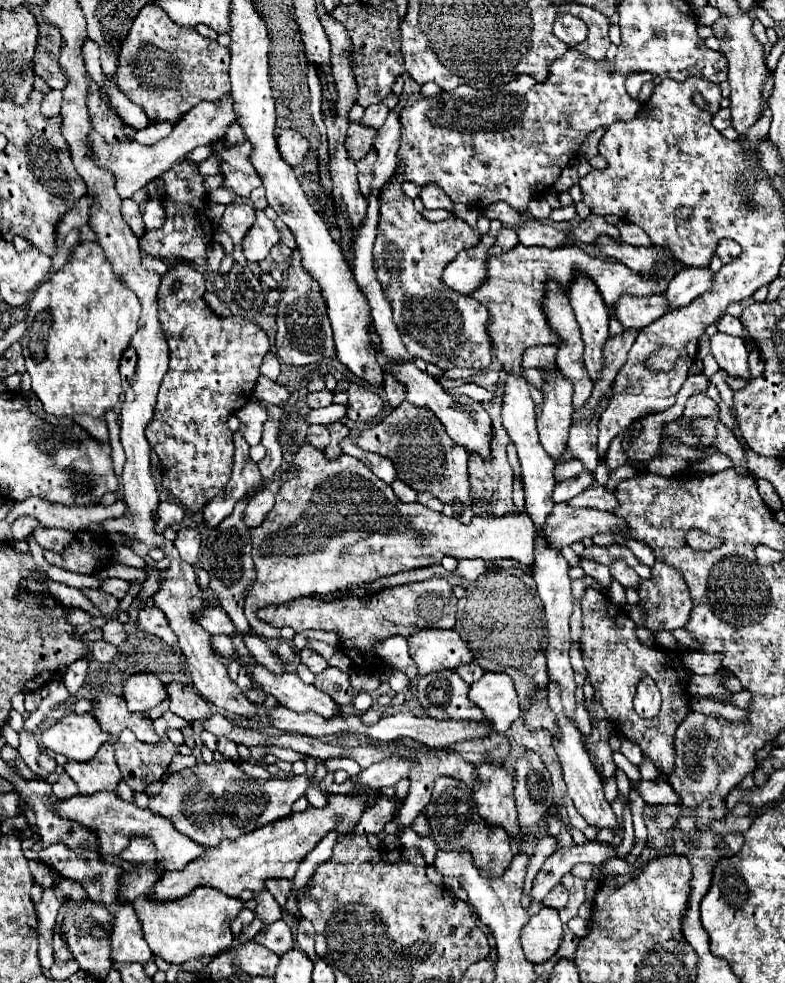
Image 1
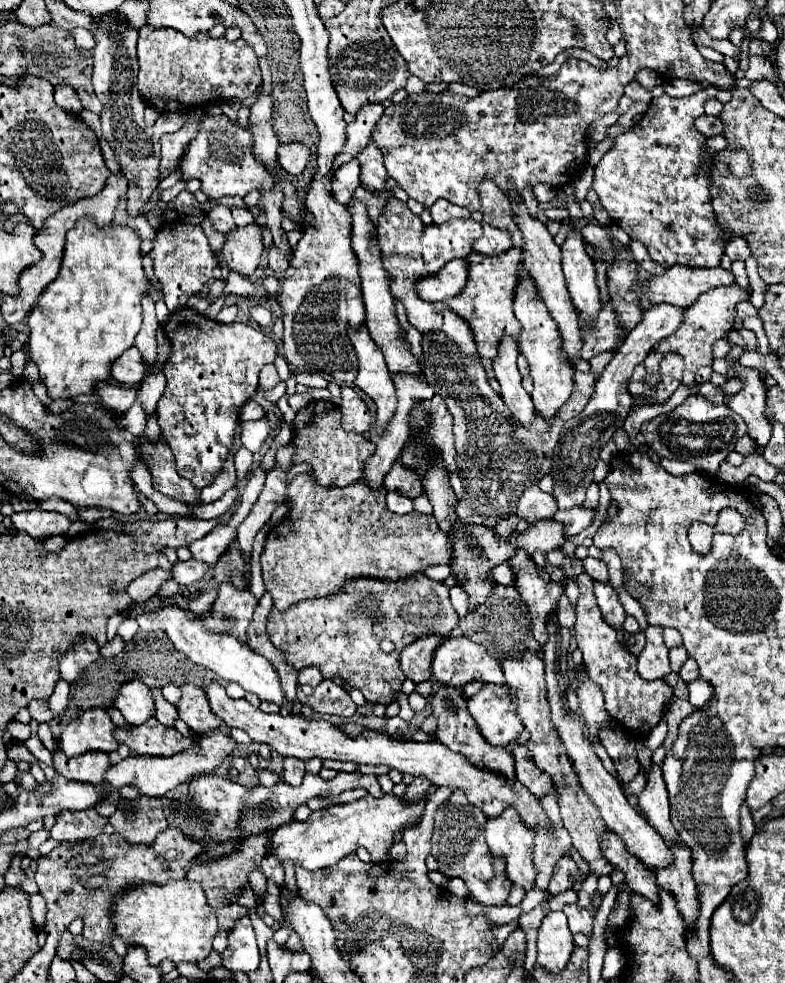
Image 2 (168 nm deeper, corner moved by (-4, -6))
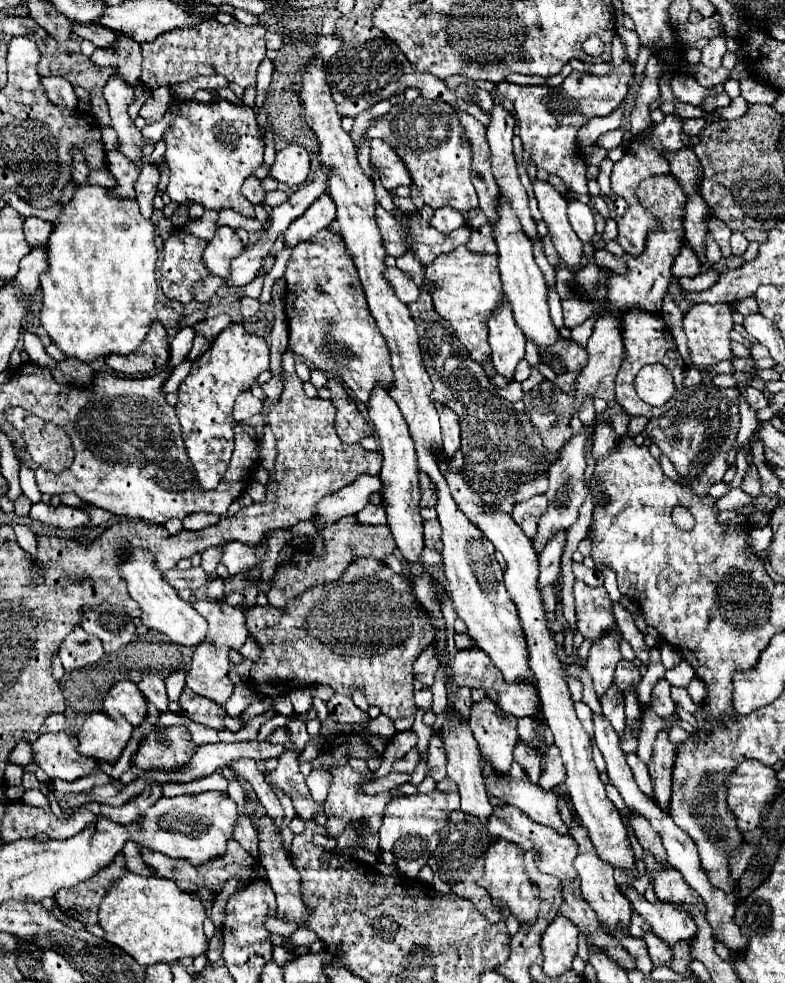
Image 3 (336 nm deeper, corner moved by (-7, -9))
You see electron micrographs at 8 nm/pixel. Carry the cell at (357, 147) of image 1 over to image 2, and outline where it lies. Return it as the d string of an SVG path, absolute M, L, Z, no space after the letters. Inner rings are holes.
M351 160L347 164L343 164L337 172L335 172L335 180L333 180L333 194L341 204L347 204L353 190L359 186L359 162Z

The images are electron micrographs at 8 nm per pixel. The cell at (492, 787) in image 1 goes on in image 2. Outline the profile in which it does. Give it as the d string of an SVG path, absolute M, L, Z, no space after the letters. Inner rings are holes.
M507 808L501 816L487 818L485 840L493 856L505 858L507 878L525 890L533 888L533 832L519 820L515 808Z

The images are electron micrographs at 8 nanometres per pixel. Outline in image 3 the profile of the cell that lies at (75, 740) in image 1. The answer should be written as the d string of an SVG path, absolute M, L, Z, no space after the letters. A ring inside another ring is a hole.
M92 713L78 735L78 753L114 765L130 741L132 729L126 719L110 719L106 713Z

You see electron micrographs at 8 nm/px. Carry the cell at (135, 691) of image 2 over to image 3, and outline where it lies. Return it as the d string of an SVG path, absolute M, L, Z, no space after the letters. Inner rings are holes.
M120 681L116 683L106 695L104 695L104 713L112 719L124 717L134 727L140 727L146 717L146 699L140 695L138 687L132 681Z

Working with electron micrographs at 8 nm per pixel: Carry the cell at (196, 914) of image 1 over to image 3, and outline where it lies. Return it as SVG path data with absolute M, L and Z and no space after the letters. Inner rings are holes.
M126 871L110 885L98 909L98 925L104 929L104 939L124 949L140 965L174 963L182 957L198 957L208 949L202 929L206 909L196 895L184 893L170 879L142 877Z

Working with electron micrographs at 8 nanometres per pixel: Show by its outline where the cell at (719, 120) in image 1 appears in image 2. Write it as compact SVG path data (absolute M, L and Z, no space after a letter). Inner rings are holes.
M699 116L697 120L695 120L695 126L699 128L699 132L703 134L703 136L715 136L715 134L721 134L723 132L723 122L717 118L717 116Z

